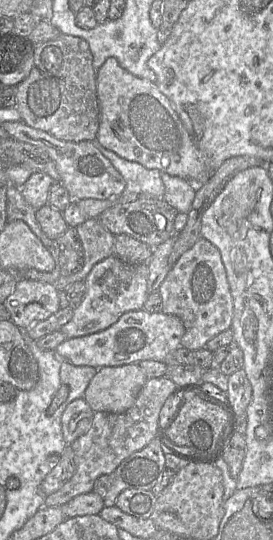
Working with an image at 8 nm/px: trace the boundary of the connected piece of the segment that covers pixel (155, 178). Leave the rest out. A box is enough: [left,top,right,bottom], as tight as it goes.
[94,139,165,199]

